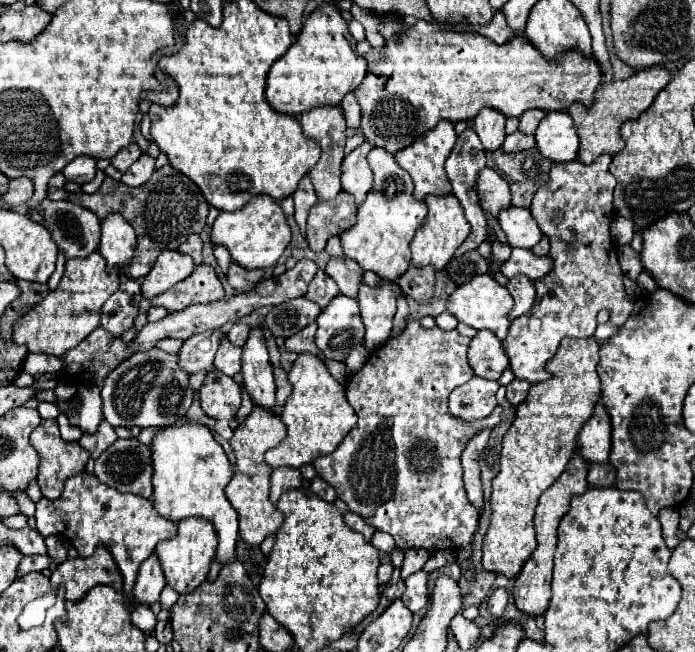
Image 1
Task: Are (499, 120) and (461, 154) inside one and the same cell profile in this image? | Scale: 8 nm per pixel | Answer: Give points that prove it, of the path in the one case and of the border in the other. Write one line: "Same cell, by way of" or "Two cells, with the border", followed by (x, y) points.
Two cells, with the border (471, 123), (486, 153)

